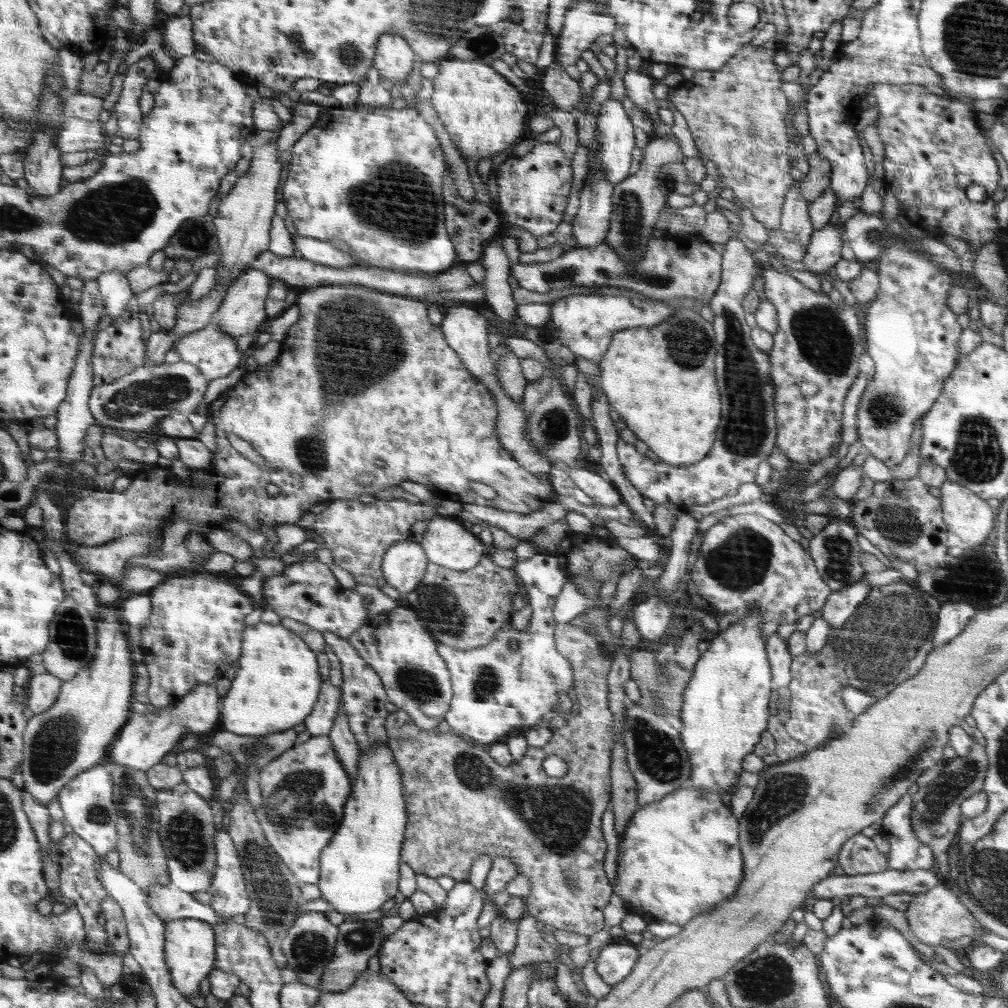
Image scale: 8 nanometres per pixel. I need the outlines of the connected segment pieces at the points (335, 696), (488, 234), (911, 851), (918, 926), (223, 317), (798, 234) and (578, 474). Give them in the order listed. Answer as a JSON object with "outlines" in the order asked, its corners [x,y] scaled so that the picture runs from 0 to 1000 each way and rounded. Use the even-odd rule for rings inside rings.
{"outlines":[[[[323,673],[319,688],[316,689],[312,704],[302,714],[304,724],[309,729],[319,730],[324,729],[328,725],[337,706],[337,702],[335,702],[337,690],[339,690],[338,683],[329,680]]],[[[440,175],[439,197],[442,199],[442,225],[444,233],[451,239],[451,250],[458,261],[476,258],[481,244],[486,240],[498,224],[498,216],[492,206],[475,199],[461,199],[453,189],[448,179]]],[[[897,789],[873,815],[874,825],[883,835],[884,861],[890,864],[929,863],[930,856],[925,843],[907,825],[905,806],[907,791]]],[[[936,873],[925,883],[918,886],[908,886],[905,893],[898,903],[899,911],[901,911],[905,927],[917,937],[923,938],[935,938],[936,933],[946,934],[953,929],[963,929],[969,933],[976,924],[980,924],[968,914],[968,911],[958,901],[958,898],[951,894],[950,889],[936,878]]],[[[249,266],[244,268],[224,289],[222,298],[220,298],[215,308],[218,313],[218,320],[214,323],[233,336],[244,331],[255,333],[267,316],[264,300],[265,293],[268,292],[269,282],[268,273],[260,270],[260,267]]],[[[792,180],[780,194],[773,226],[775,232],[786,240],[792,240],[798,244],[805,240],[805,234],[809,228],[803,215],[803,202],[794,192]]],[[[563,462],[562,467],[573,484],[585,492],[593,501],[613,503],[618,499],[616,491],[600,472],[585,468],[581,464],[572,464],[570,462]]]]}

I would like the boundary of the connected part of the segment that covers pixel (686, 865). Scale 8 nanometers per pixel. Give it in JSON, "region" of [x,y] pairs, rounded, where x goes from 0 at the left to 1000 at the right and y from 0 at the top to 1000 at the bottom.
{"region":[[[688,781],[673,783],[664,789],[658,790],[651,796],[639,799],[638,801],[634,800],[633,804],[623,813],[618,830],[614,833],[613,837],[611,874],[608,876],[610,877],[610,886],[613,888],[613,891],[618,893],[618,895],[624,895],[623,906],[637,908],[641,912],[642,910],[648,910],[647,915],[667,915],[677,919],[687,912],[692,911],[694,908],[702,907],[709,897],[724,891],[732,883],[738,865],[737,849],[733,838],[733,813],[728,811],[722,794],[717,791],[710,787],[699,787]]]}

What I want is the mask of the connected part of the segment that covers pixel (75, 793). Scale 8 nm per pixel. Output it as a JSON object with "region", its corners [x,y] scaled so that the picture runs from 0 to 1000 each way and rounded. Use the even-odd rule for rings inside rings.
{"region":[[[105,758],[98,759],[71,774],[59,792],[73,825],[89,835],[101,850],[111,844],[118,845],[118,817],[121,809],[114,795],[114,782],[114,771],[109,763]]]}

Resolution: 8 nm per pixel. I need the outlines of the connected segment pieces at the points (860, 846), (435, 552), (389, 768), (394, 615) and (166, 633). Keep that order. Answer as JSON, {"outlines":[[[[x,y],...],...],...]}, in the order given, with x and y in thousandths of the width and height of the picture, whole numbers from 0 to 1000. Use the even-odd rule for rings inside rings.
{"outlines":[[[[854,825],[837,837],[832,858],[841,869],[874,866],[882,862],[879,851],[869,843],[865,832]]],[[[437,511],[425,517],[425,525],[416,540],[426,558],[453,566],[470,563],[485,552],[485,541],[462,528],[454,518]]],[[[375,737],[370,743],[358,744],[357,761],[355,761],[354,771],[348,777],[349,794],[345,794],[345,806],[340,806],[339,817],[333,823],[333,833],[325,836],[325,845],[321,845],[321,853],[317,854],[317,861],[321,861],[321,869],[316,869],[318,890],[330,897],[332,904],[338,905],[344,912],[348,910],[374,909],[375,903],[381,901],[381,897],[385,897],[385,893],[389,893],[391,889],[397,889],[397,857],[399,853],[399,839],[401,839],[401,828],[404,816],[403,797],[400,791],[400,776],[398,775],[398,764],[392,756],[391,747],[384,738]]],[[[392,602],[373,612],[364,615],[364,618],[351,626],[343,635],[354,645],[354,648],[371,664],[379,676],[384,694],[396,703],[408,709],[412,718],[421,724],[429,724],[440,714],[440,708],[447,702],[447,693],[450,692],[450,684],[447,682],[447,669],[444,669],[442,656],[433,647],[433,637],[421,625],[419,614],[411,605]]],[[[201,565],[190,569],[172,568],[167,575],[149,585],[147,590],[151,608],[147,620],[140,627],[142,658],[148,669],[145,689],[148,697],[154,701],[167,701],[180,694],[193,681],[211,677],[215,671],[222,671],[222,667],[230,663],[230,659],[238,651],[242,613],[250,607],[250,595],[232,579],[232,571],[224,573],[224,569],[201,568]],[[164,635],[169,635],[171,638],[165,640]]]]}

